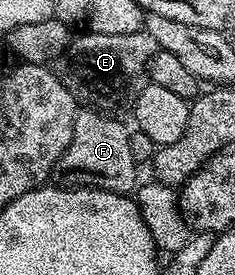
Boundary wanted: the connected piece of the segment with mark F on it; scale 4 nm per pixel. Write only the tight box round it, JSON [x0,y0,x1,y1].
[51,109,138,196]

